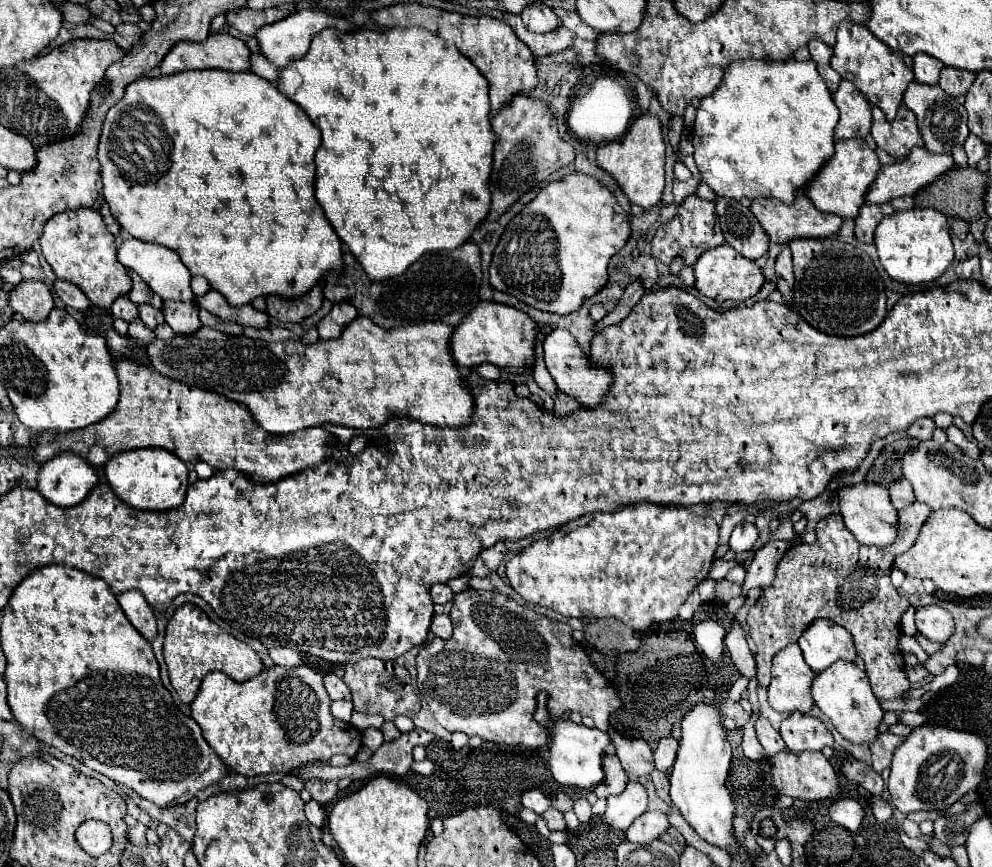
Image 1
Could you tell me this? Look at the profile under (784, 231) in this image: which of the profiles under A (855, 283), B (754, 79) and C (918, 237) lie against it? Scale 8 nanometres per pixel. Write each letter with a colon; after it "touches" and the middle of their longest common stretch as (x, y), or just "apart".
A: touches (811, 238)
B: touches (779, 199)
C: apart

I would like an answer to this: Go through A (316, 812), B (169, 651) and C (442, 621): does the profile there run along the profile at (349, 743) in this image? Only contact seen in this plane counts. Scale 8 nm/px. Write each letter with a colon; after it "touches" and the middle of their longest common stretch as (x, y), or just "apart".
A: apart
B: touches (226, 675)
C: apart

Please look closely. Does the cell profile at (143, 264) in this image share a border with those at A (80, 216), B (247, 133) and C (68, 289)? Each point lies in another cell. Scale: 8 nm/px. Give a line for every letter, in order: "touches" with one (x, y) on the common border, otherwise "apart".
A: touches (118, 260)
B: touches (166, 247)
C: apart

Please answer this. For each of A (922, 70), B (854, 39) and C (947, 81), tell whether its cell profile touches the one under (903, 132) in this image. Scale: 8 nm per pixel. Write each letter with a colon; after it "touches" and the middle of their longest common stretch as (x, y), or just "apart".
A: apart
B: touches (884, 114)
C: apart

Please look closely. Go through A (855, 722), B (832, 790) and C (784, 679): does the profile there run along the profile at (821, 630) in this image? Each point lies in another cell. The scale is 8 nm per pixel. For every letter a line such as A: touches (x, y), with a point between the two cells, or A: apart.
A: touches (834, 662)
B: apart
C: touches (804, 658)

